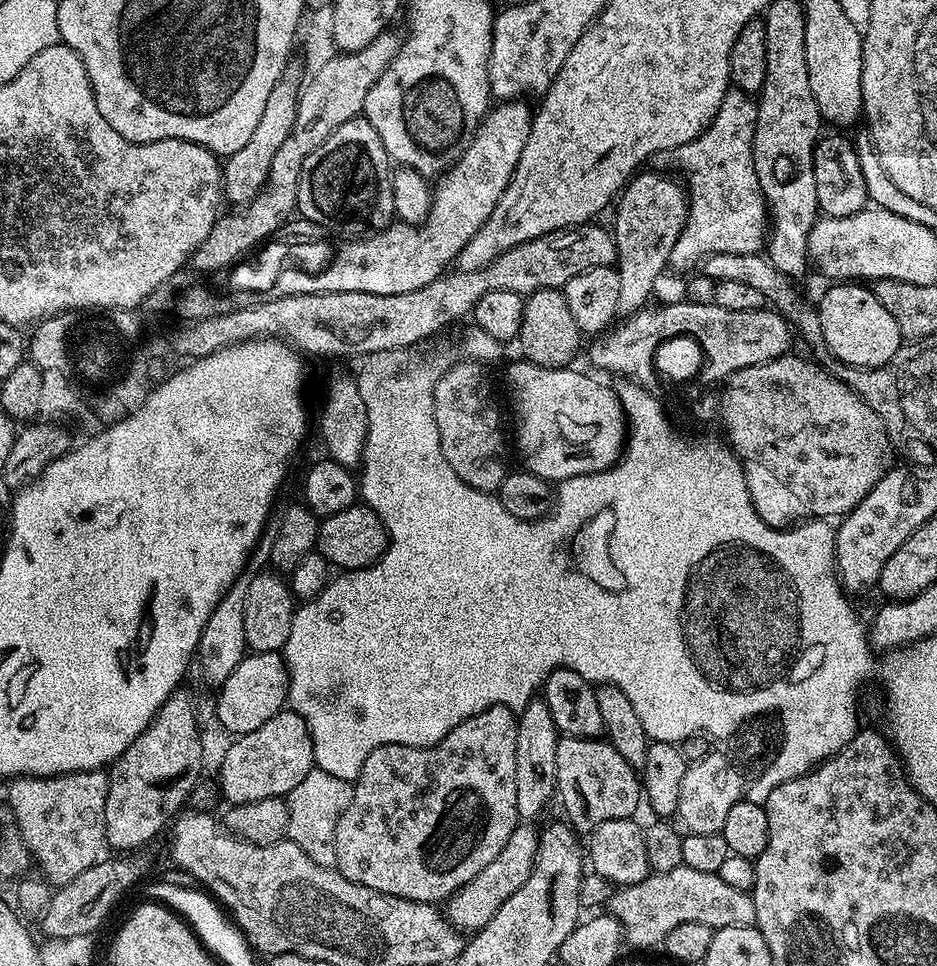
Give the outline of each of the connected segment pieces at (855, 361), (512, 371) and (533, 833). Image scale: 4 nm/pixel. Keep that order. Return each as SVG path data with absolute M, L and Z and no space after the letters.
M836 282L832 289L818 302L825 345L841 365L854 368L877 368L902 346L898 322L882 302L872 293L871 287L860 282Z
M520 358L517 364L512 364L508 368L508 392L512 395L512 408L516 411L516 444L514 440L514 448L520 451L520 460L523 471L532 472L538 478L549 482L559 482L569 480L575 476L585 476L586 474L594 474L595 472L605 472L608 468L616 465L616 461L620 459L624 445L626 443L626 417L624 415L624 407L620 404L620 399L616 396L615 387L603 384L600 380L595 380L592 376L587 376L584 372L575 372L575 367L567 368L543 368L537 364L531 364L530 361Z
M517 823L516 829L506 838L506 846L502 846L498 858L478 874L466 886L458 889L453 896L448 897L446 901L446 915L448 921L455 926L457 932L461 934L471 934L482 930L498 910L502 910L502 902L510 898L518 890L522 890L522 882L530 878L530 874L536 865L536 855L540 850L540 832L532 829L527 823Z

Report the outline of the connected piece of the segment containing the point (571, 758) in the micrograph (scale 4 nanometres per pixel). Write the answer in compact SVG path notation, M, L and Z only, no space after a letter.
M561 735L558 742L558 774L556 775L556 790L558 793L558 804L564 807L567 823L571 824L577 833L587 834L592 832L598 826L602 826L602 822L610 822L611 820L627 820L635 817L636 811L639 810L640 804L642 808L642 780L638 775L637 769L630 766L630 762L626 762L626 758L622 758L622 754L618 754L618 750L614 750L614 746L608 743L604 738L582 738L581 736Z

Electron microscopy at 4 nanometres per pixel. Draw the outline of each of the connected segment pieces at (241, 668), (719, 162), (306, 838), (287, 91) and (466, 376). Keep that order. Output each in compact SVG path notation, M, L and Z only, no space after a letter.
M252 652L245 655L238 666L234 666L234 674L219 685L216 696L216 720L232 732L233 737L250 734L250 730L258 730L258 726L270 722L274 714L285 711L288 704L288 663L280 652Z
M731 89L702 135L666 154L666 160L686 174L689 194L687 220L670 250L672 270L690 272L712 255L757 254L763 249L770 217L754 170L753 138L758 112L757 103L747 93Z
M313 767L312 772L306 774L306 778L302 778L286 797L290 814L287 839L295 842L318 866L336 868L336 827L346 806L350 806L353 787L353 781L334 778L334 774Z
M285 74L270 90L270 98L266 98L266 110L262 110L262 122L258 122L254 135L242 146L242 150L227 157L222 164L222 196L232 206L249 204L270 174L270 162L274 162L274 154L278 154L278 146L286 142L290 130L294 126L294 118L298 114L298 98L302 87L301 77Z
M464 358L461 361L461 364L453 363L442 373L434 390L434 418L438 422L438 442L442 446L446 462L450 462L454 474L458 474L458 478L462 478L466 486L474 486L480 492L492 494L508 477L510 444L509 441L508 444L504 441L504 428L500 425L500 408L496 405L496 392L492 389L492 380L483 368L485 365L472 358Z

